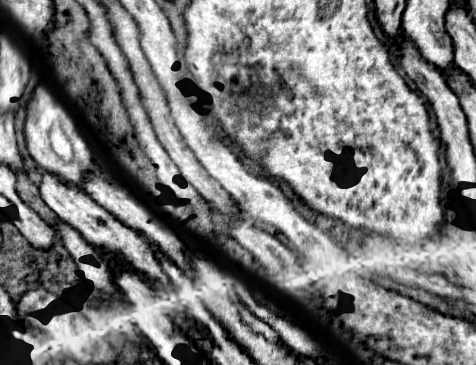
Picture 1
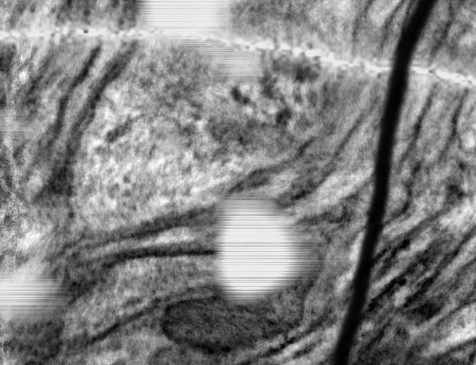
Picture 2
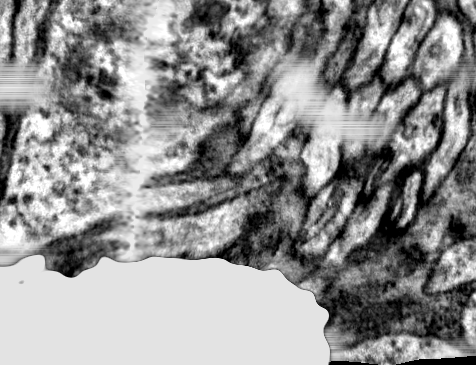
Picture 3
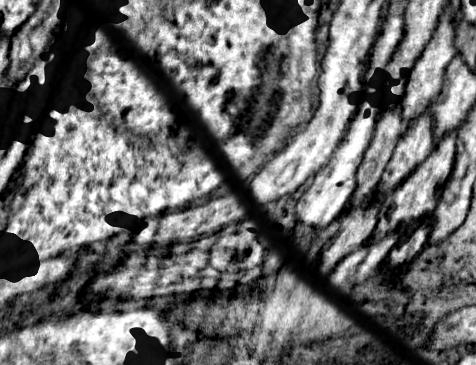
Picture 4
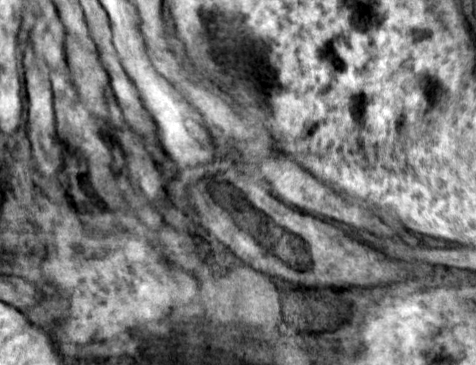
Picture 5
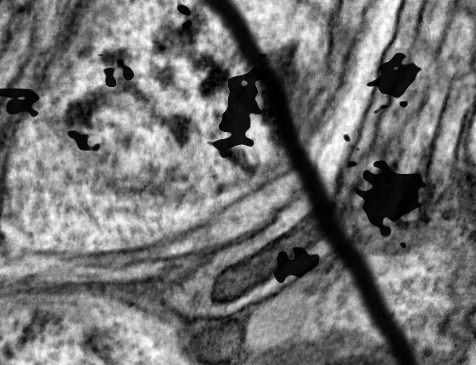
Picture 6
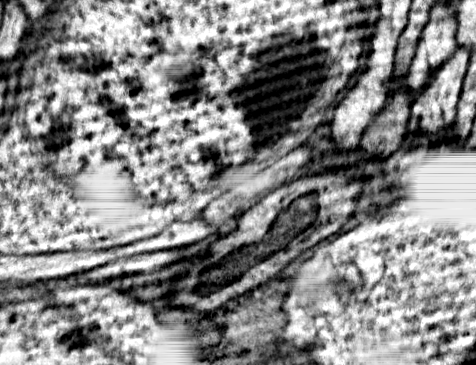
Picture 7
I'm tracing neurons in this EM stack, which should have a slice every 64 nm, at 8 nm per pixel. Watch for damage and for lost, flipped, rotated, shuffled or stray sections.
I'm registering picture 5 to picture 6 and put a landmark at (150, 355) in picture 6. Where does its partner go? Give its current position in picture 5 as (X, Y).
(385, 326)

